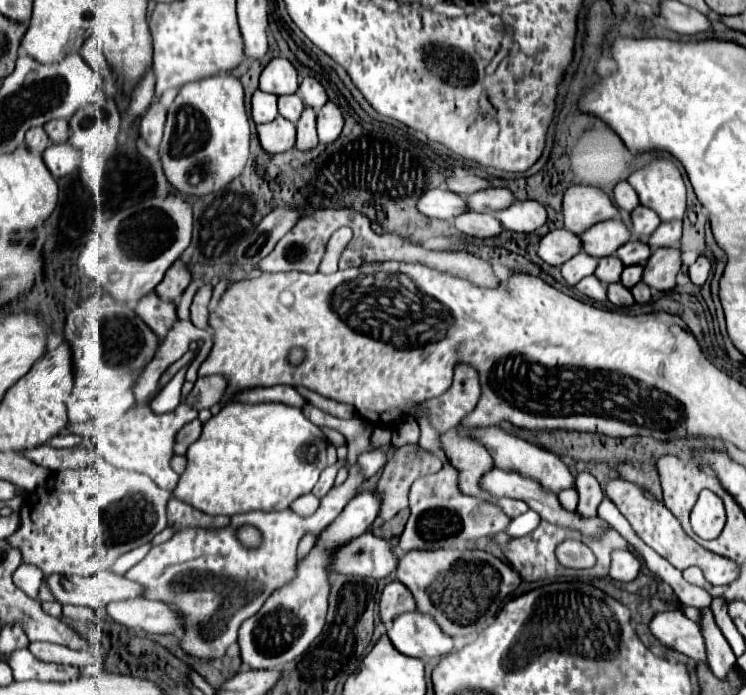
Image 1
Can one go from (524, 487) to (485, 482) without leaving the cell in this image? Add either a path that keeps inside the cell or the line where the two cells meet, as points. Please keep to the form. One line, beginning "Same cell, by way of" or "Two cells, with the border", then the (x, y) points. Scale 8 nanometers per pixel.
Same cell, by way of (523, 486)

